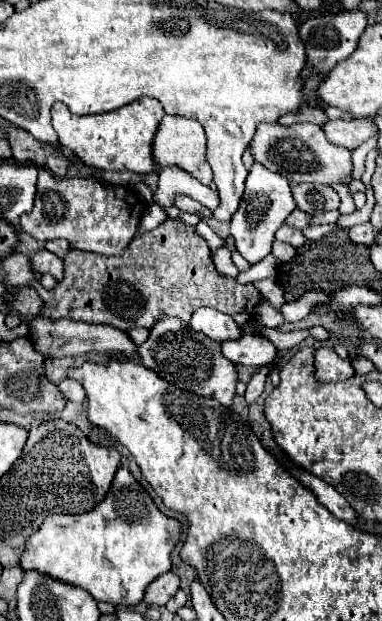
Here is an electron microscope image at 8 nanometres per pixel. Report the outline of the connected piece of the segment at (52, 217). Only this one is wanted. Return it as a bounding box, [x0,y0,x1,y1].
[21,168,145,256]

